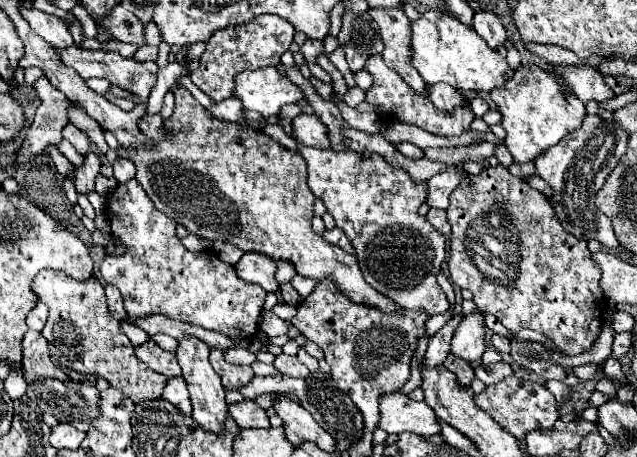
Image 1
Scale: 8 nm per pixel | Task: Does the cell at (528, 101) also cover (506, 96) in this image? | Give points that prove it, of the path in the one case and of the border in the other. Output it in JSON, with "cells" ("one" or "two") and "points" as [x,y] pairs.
{"cells":"one","points":[[516,105]]}

